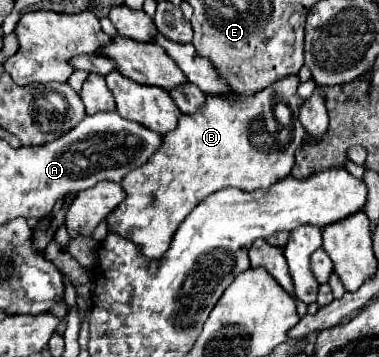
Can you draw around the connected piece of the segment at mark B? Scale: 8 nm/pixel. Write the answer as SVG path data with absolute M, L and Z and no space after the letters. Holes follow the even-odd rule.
M291 76L291 78L281 78L279 82L275 82L275 86L269 86L267 90L259 90L259 94L253 96L243 96L233 92L229 96L207 94L203 110L199 110L199 114L181 114L179 126L173 132L163 134L163 146L159 146L159 154L155 154L155 158L151 158L147 166L139 166L139 170L131 170L131 174L123 178L121 186L125 188L127 196L107 216L109 232L115 232L139 244L147 258L161 258L169 248L171 236L177 230L179 222L207 194L229 186L245 192L267 190L271 184L289 176L291 168L295 166L295 154L297 150L301 150L301 146L305 146L307 140L307 130L299 122L299 108L303 100L297 94L297 86L299 86L299 76ZM277 102L287 104L293 112L293 120L289 128L281 126L273 116L273 106Z

